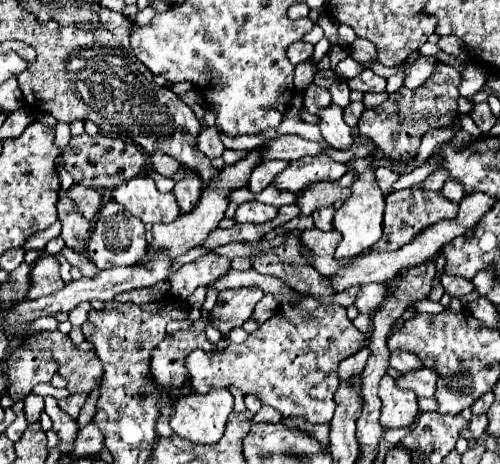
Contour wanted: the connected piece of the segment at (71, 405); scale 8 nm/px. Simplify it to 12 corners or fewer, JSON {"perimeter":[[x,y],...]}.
{"perimeter":[[70,394],[58,400],[64,412],[76,420],[88,394]]}

